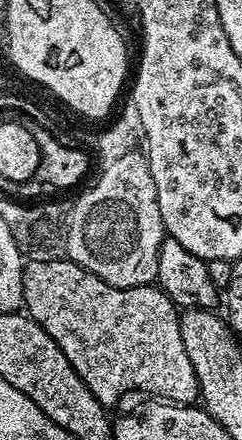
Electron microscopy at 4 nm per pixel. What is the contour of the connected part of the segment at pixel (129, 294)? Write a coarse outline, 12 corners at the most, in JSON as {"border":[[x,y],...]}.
{"border":[[65,257],[24,266],[25,313],[105,408],[199,401],[180,310]]}

